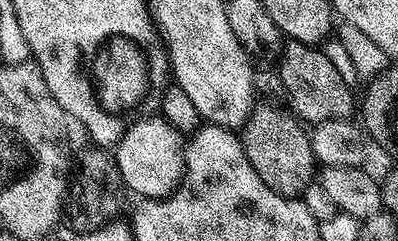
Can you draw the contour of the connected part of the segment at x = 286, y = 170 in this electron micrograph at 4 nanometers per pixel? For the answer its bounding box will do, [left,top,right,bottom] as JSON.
[239,106,315,199]

